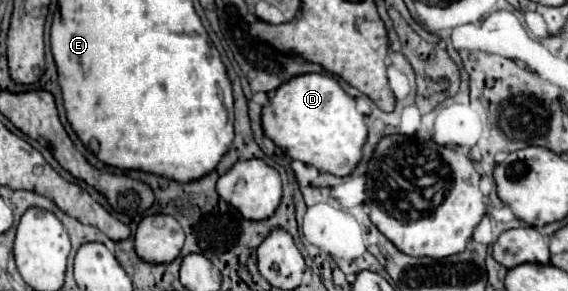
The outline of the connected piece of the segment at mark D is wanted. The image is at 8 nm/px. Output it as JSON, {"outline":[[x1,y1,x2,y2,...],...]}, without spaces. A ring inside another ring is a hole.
{"outline":[[305,73,289,79,277,87,277,91,269,93,269,103,261,111,263,133,291,159,303,161,307,165,317,167,319,171,327,171,337,177,345,177,361,159,361,147,367,141,367,125,363,115,357,111,353,97,349,97,341,85,331,75,321,73]]}

